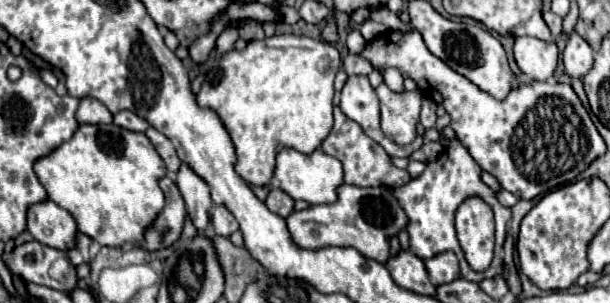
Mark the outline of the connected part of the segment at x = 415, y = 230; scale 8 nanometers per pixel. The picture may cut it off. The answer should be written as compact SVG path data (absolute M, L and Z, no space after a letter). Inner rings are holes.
M452 140L450 146L444 150L444 154L436 160L426 164L424 174L418 180L410 180L408 184L400 186L394 190L396 200L400 202L400 206L404 208L404 212L410 218L408 224L408 234L410 234L410 252L422 260L428 260L440 252L454 252L460 260L460 270L462 270L462 278L472 280L472 282L480 282L484 278L492 278L502 274L502 244L504 244L504 236L506 236L506 224L510 220L510 208L502 206L494 192L480 180L480 166L472 160L472 156L468 154L468 150L460 144L460 140ZM472 196L480 196L494 212L494 224L496 224L496 246L494 246L494 258L490 268L486 268L484 272L474 272L466 258L464 252L458 244L456 238L456 228L454 228L454 214L458 210L458 206Z

